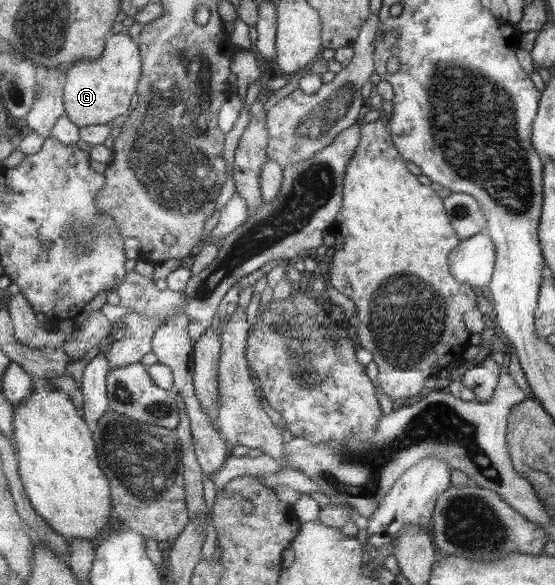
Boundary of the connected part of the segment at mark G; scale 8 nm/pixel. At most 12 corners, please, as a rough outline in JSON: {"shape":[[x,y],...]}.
{"shape":[[112,34],[102,57],[67,71],[66,115],[118,123],[139,79],[139,51]]}

